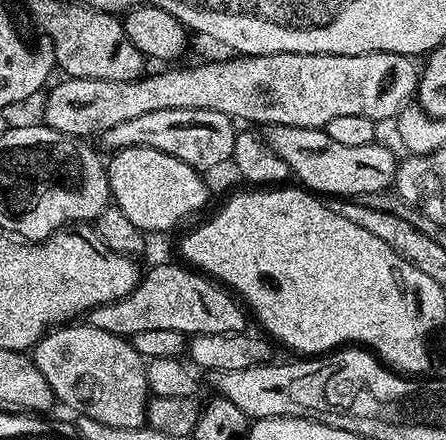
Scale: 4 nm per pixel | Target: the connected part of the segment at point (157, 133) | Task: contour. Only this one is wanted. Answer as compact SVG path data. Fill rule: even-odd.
M216 114L211 119L209 124L168 124L165 128L152 128L149 132L140 125L139 119L128 120L125 124L114 126L109 132L103 133L102 140L105 140L112 150L140 146L146 141L147 147L162 154L170 154L186 162L186 166L190 166L194 171L203 174L211 181L211 191L216 193L224 188L220 180L226 179L230 174L233 175L238 132L232 129L233 121L229 117ZM147 136L148 140L144 140Z

